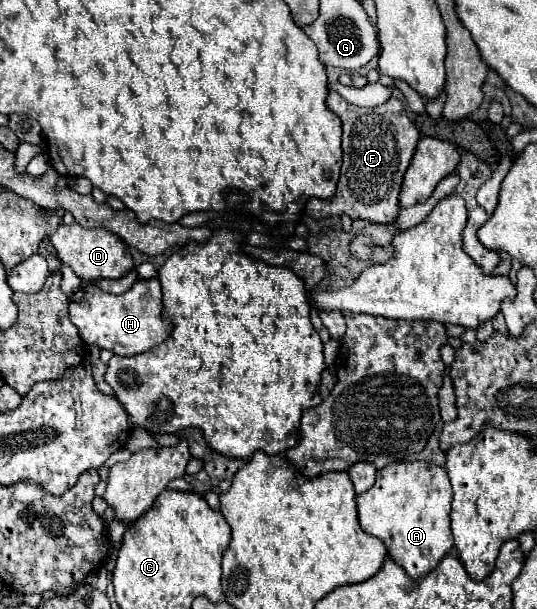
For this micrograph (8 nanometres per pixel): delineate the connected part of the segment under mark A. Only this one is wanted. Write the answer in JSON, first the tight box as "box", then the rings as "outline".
{"box":[356,462,454,578],"outline":[[[396,462],[378,470],[372,490],[356,498],[360,528],[384,542],[388,556],[406,570],[410,578],[432,572],[450,552],[454,538],[450,532],[452,486],[446,470],[434,462]]]}

